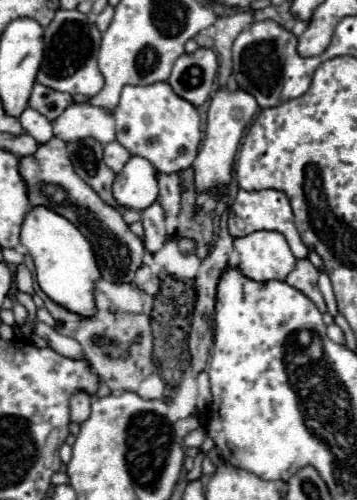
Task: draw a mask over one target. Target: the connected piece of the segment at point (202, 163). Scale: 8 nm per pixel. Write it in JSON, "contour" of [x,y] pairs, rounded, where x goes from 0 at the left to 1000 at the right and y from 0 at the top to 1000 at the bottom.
{"contour":[[[613,176],[608,188],[591,196],[585,212],[585,240],[580,240],[580,260],[574,260],[574,280],[569,280],[569,300],[557,304],[541,336],[546,336],[546,372],[557,384],[585,380],[585,376],[619,376],[647,360],[647,328],[653,312],[664,304],[669,280],[681,272],[686,252],[703,244],[709,228],[720,224],[720,204],[709,192],[675,180],[641,180],[641,176]]]}

